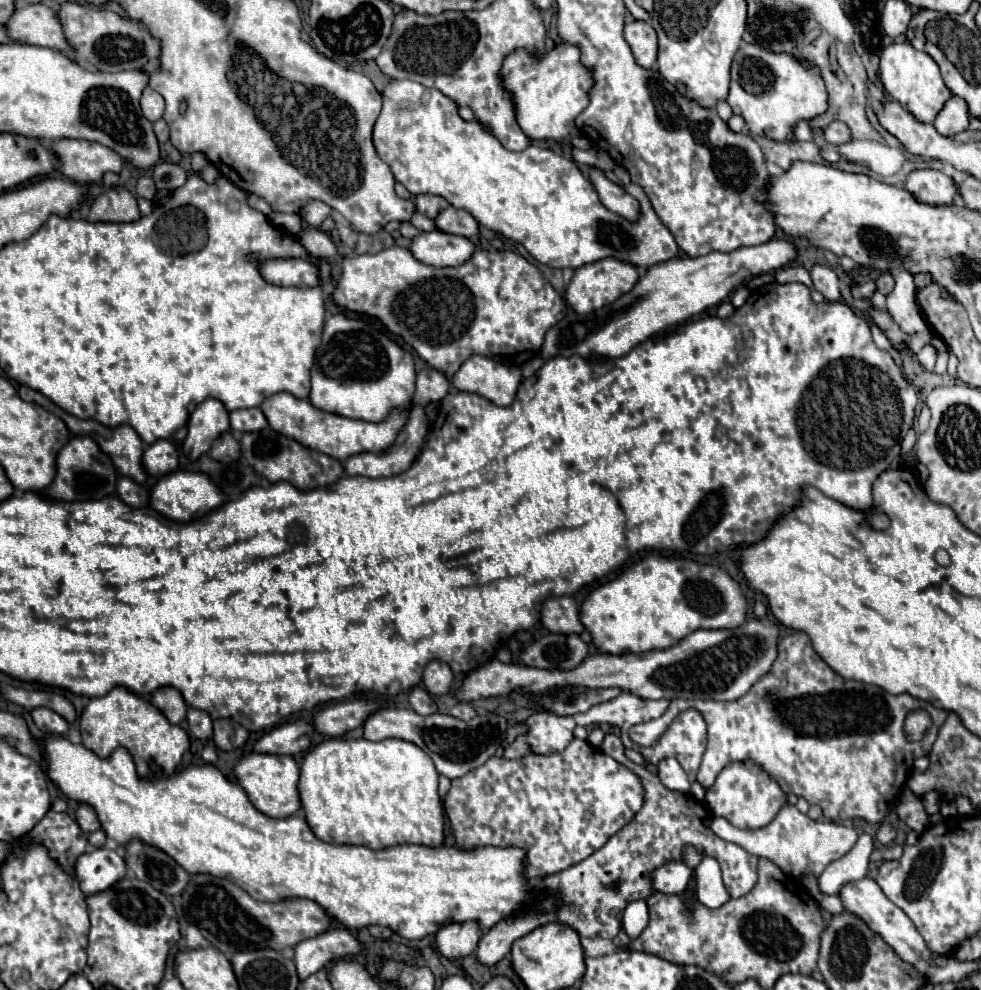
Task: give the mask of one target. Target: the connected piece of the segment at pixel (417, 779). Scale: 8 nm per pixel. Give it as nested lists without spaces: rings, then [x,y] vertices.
[[[329,738],[323,740],[321,744],[317,744],[305,758],[301,764],[301,778],[299,778],[299,798],[301,798],[301,810],[309,822],[309,828],[313,830],[313,834],[329,844],[361,844],[367,848],[387,848],[387,846],[395,846],[395,844],[421,844],[421,846],[441,846],[443,844],[443,804],[441,798],[437,794],[437,778],[439,772],[435,770],[433,760],[415,744],[407,742],[407,740],[379,740],[379,742],[371,742],[365,738],[357,738],[357,740],[345,740],[345,738]]]

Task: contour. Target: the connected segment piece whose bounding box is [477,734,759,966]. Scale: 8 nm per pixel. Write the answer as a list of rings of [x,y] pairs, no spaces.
[[[607,734],[603,744],[601,744],[601,750],[605,754],[609,754],[611,758],[615,758],[617,762],[631,768],[643,780],[645,804],[643,804],[641,812],[637,812],[637,816],[625,828],[621,828],[615,836],[611,836],[609,842],[603,848],[599,848],[595,854],[591,854],[589,858],[573,864],[567,870],[549,874],[549,876],[541,878],[539,882],[535,882],[533,884],[535,898],[551,896],[555,900],[555,910],[547,912],[547,910],[527,906],[527,908],[513,912],[509,918],[497,922],[479,940],[477,960],[481,964],[487,964],[487,966],[497,964],[499,960],[503,960],[511,952],[511,946],[517,938],[521,938],[527,932],[535,930],[537,926],[543,926],[549,922],[569,924],[581,936],[587,936],[587,938],[595,938],[595,936],[609,938],[609,940],[615,938],[623,930],[621,918],[623,918],[627,904],[633,900],[647,902],[655,892],[653,882],[651,882],[651,874],[657,868],[665,866],[667,862],[685,862],[683,852],[687,846],[693,846],[697,852],[707,854],[719,862],[721,872],[723,872],[723,884],[725,884],[731,898],[741,898],[741,896],[749,894],[753,890],[753,886],[757,884],[759,858],[745,852],[737,844],[721,840],[711,830],[713,816],[703,802],[699,802],[693,794],[667,790],[659,782],[657,774],[649,772],[647,766],[641,766],[641,764],[627,760],[623,754],[625,748],[623,748],[619,736]]]

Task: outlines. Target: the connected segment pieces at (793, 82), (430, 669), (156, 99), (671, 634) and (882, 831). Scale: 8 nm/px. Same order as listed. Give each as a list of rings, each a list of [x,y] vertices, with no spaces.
[[[741,42],[733,58],[727,104],[745,118],[751,134],[775,142],[793,142],[797,122],[813,120],[829,110],[827,88],[817,64],[799,60],[789,52],[771,52],[747,42]]]
[[[433,660],[425,666],[423,684],[431,694],[437,694],[437,696],[447,694],[451,688],[451,682],[453,682],[453,672],[451,672],[449,664]]]
[[[145,88],[143,90],[143,96],[141,96],[141,110],[143,110],[143,116],[151,122],[159,120],[165,112],[165,100],[161,94],[157,94],[153,88]]]
[[[647,554],[643,556],[639,562],[635,562],[631,568],[627,568],[621,576],[617,576],[615,580],[609,580],[605,584],[601,584],[599,588],[595,588],[581,604],[581,622],[585,626],[585,630],[589,630],[591,638],[593,638],[593,644],[597,646],[599,652],[603,654],[627,654],[627,652],[647,652],[647,650],[653,650],[653,648],[669,648],[673,644],[677,644],[677,640],[685,638],[689,632],[695,632],[699,628],[707,628],[707,630],[721,630],[721,628],[739,628],[743,622],[745,622],[745,614],[747,614],[747,600],[741,592],[741,586],[737,580],[733,580],[723,568],[715,568],[711,564],[701,564],[693,558],[675,558],[675,556],[663,556],[663,554]]]
[[[881,824],[879,830],[877,830],[877,834],[875,834],[875,840],[879,844],[885,844],[885,846],[891,844],[895,840],[895,828],[891,824]]]

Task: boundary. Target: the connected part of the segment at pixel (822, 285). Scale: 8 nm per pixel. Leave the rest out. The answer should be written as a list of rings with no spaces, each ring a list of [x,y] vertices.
[[[815,264],[811,268],[811,278],[813,278],[813,288],[819,290],[827,300],[839,300],[841,294],[839,294],[839,280],[835,276],[835,272],[827,266],[819,266]]]

